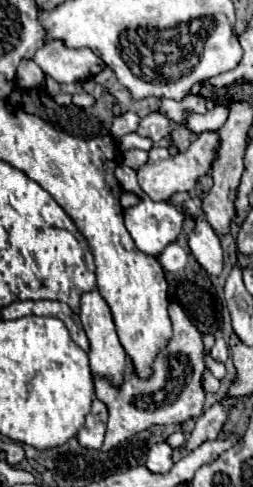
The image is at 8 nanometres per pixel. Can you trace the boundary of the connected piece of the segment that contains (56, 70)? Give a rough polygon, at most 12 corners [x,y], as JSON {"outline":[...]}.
{"outline":[[50,41],[34,63],[60,83],[82,83],[106,67],[92,49]]}

